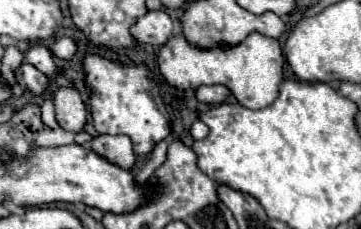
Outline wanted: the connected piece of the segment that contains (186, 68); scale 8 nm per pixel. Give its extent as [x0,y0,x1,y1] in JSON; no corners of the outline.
[157,33,285,109]

